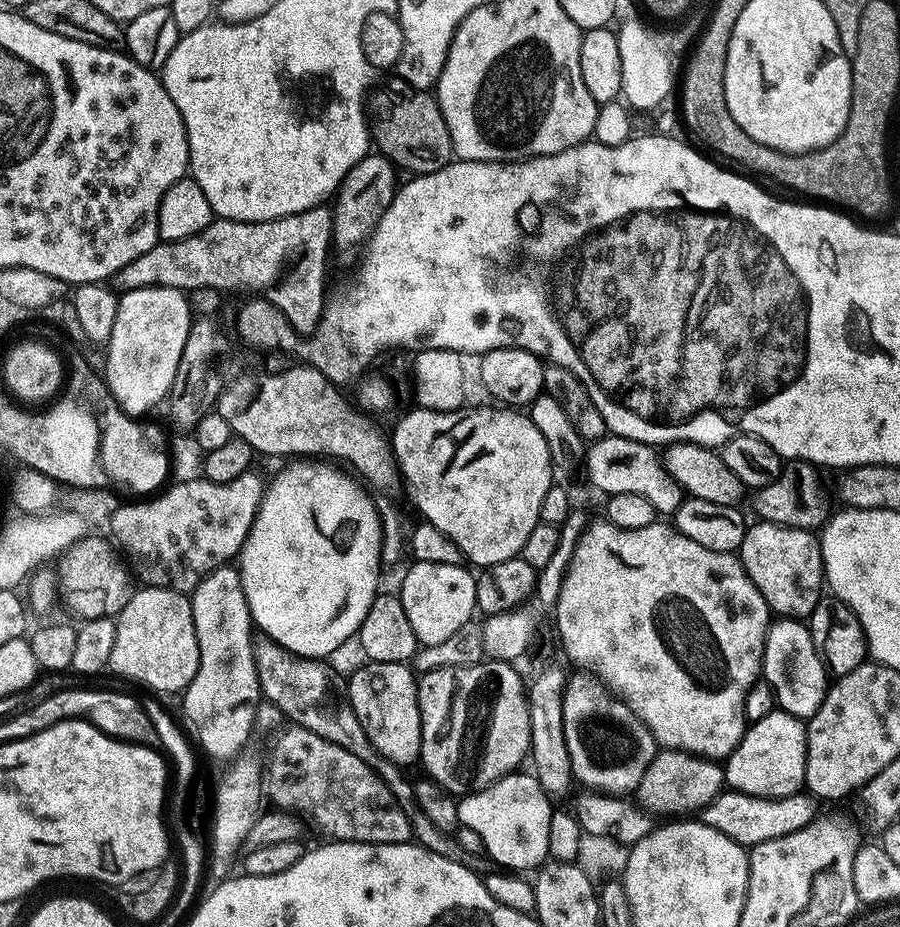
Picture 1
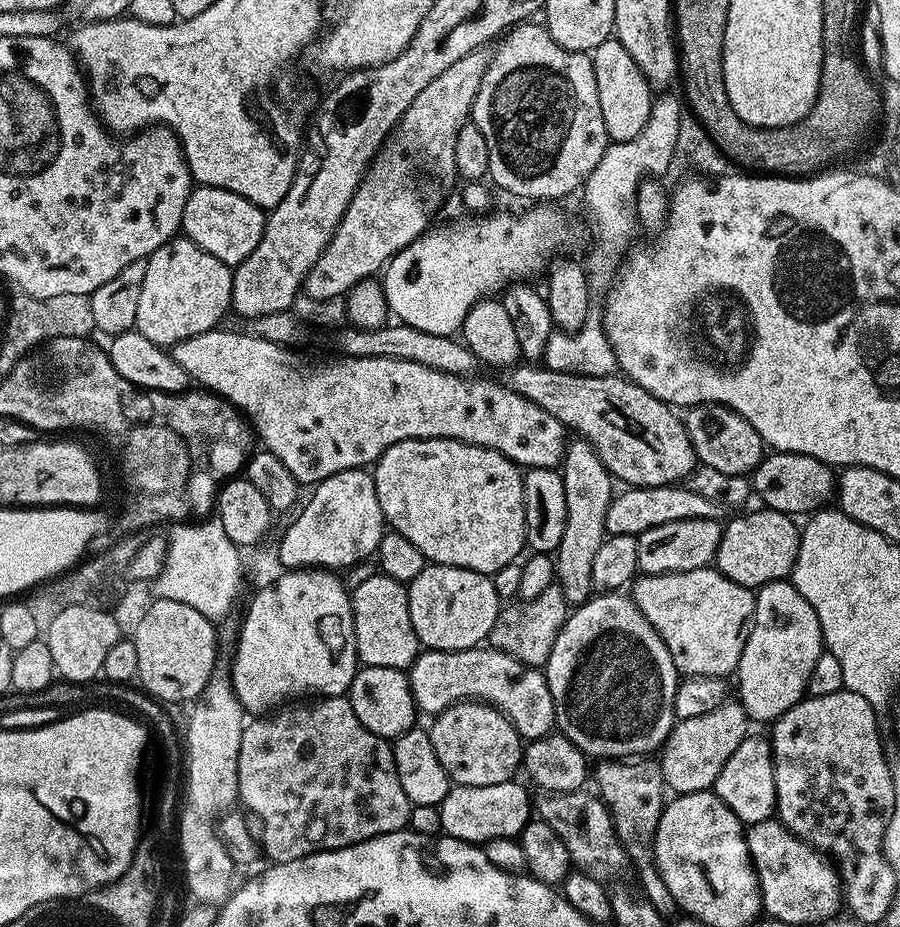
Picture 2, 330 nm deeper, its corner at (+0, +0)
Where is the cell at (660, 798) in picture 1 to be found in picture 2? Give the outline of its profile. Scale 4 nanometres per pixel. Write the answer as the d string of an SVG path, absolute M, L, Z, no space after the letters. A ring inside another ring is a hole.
M738 702L723 704L706 714L676 720L658 756L665 785L671 791L673 788L673 793L682 796L691 792L709 791L715 785L718 774L722 774L722 766L730 762L730 754L734 754L745 736L749 735L748 727L750 721L744 707Z

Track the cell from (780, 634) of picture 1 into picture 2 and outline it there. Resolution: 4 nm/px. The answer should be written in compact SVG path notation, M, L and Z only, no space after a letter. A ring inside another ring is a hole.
M775 580L764 584L756 592L756 613L748 629L746 646L738 669L740 696L738 703L744 707L749 721L777 720L803 700L810 682L810 670L825 651L824 635L814 614L814 606L798 594L788 580Z

